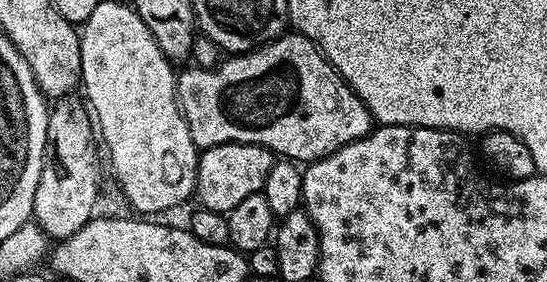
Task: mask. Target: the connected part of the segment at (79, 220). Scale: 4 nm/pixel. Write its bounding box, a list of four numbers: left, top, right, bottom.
[32,97,102,241]

